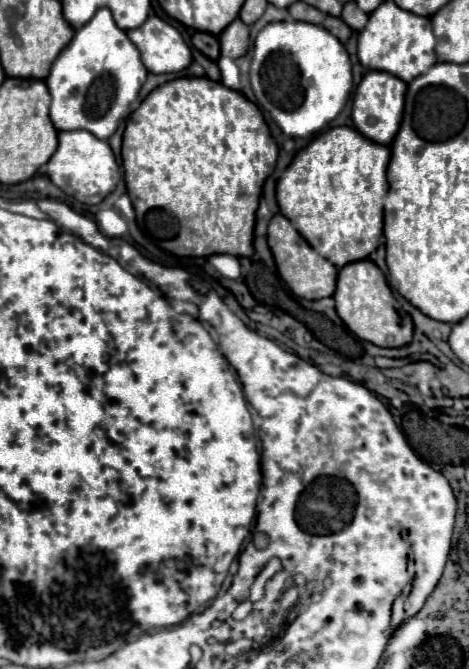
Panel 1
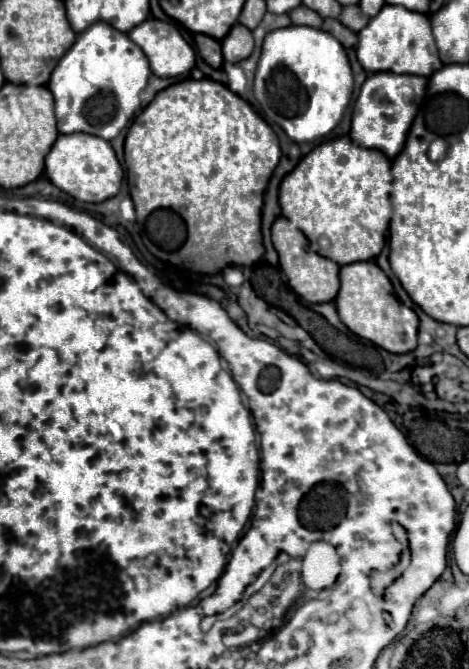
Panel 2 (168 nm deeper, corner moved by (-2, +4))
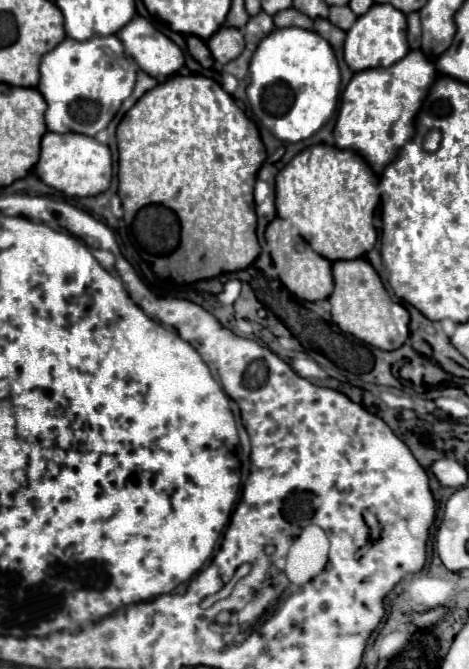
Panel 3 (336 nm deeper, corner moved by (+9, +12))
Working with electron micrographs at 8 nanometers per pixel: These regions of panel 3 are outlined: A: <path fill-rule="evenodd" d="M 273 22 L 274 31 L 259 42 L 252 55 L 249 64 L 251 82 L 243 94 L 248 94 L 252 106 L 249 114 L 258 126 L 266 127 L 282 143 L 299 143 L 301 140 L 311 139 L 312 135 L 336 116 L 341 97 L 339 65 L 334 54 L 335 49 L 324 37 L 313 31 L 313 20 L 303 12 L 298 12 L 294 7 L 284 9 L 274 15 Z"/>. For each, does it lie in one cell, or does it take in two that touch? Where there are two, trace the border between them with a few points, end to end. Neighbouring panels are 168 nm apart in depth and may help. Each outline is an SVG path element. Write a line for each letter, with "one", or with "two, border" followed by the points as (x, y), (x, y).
A: two, border (275, 28), (294, 25), (312, 30)

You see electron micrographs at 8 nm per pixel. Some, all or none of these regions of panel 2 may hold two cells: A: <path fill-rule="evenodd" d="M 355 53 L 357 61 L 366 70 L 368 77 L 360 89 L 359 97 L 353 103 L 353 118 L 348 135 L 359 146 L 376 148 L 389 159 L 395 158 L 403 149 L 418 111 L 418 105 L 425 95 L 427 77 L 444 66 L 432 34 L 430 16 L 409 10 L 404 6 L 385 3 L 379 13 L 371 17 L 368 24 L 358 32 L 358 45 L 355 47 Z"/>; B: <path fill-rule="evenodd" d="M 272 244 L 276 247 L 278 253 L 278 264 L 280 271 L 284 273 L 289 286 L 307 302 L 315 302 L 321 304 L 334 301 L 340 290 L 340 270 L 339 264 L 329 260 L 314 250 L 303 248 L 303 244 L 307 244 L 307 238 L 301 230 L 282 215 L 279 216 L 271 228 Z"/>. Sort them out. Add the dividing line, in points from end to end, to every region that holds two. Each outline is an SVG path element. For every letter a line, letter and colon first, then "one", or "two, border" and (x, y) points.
A: two, border (368, 73), (393, 71), (395, 73), (423, 75), (426, 77)
B: one

